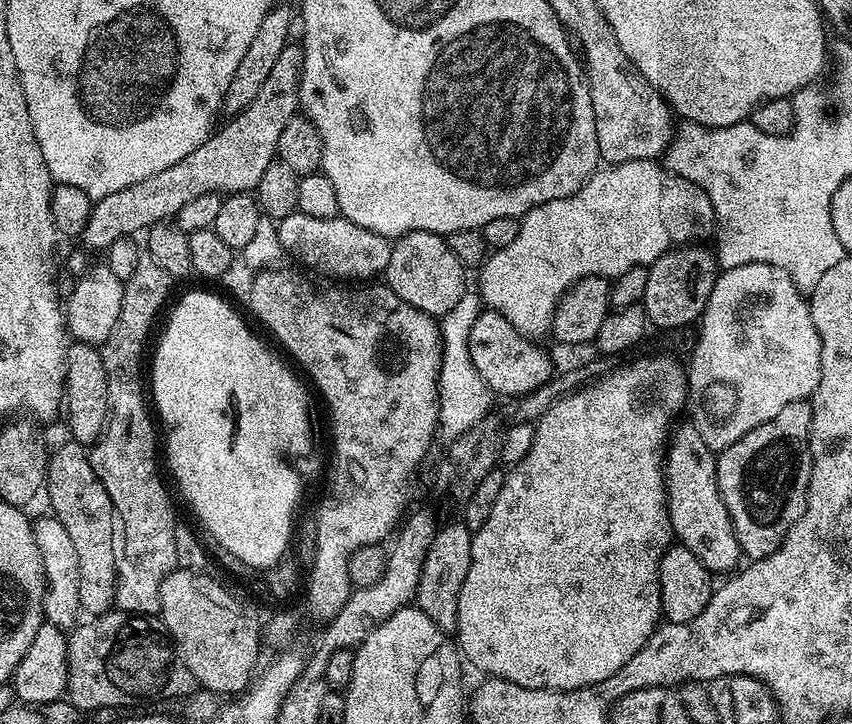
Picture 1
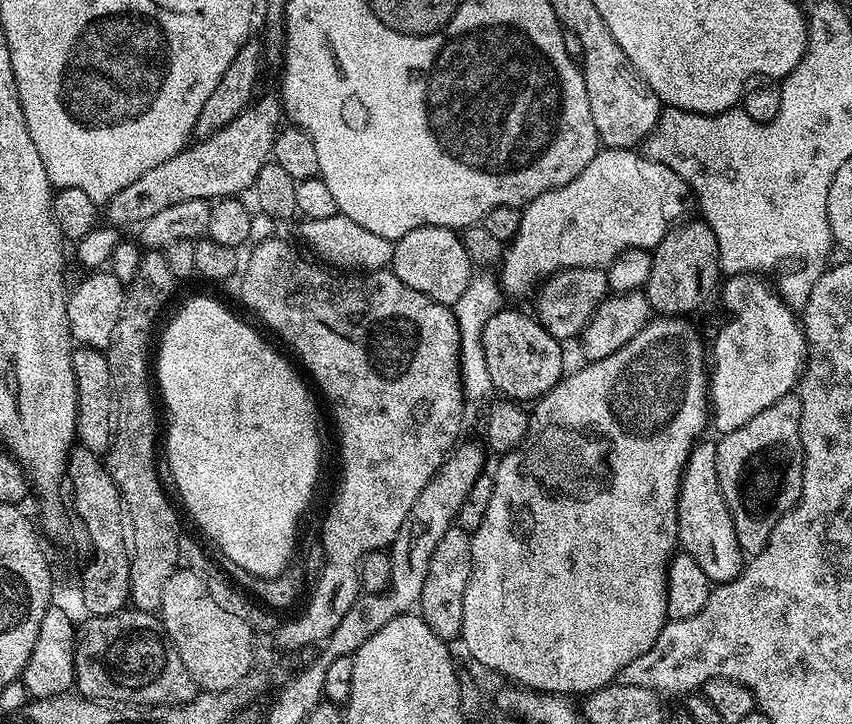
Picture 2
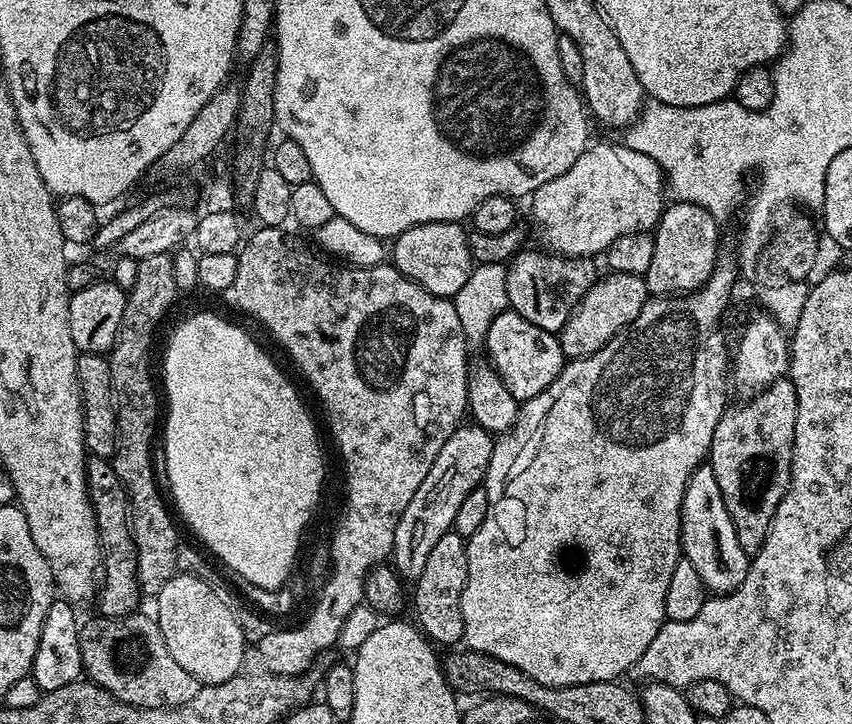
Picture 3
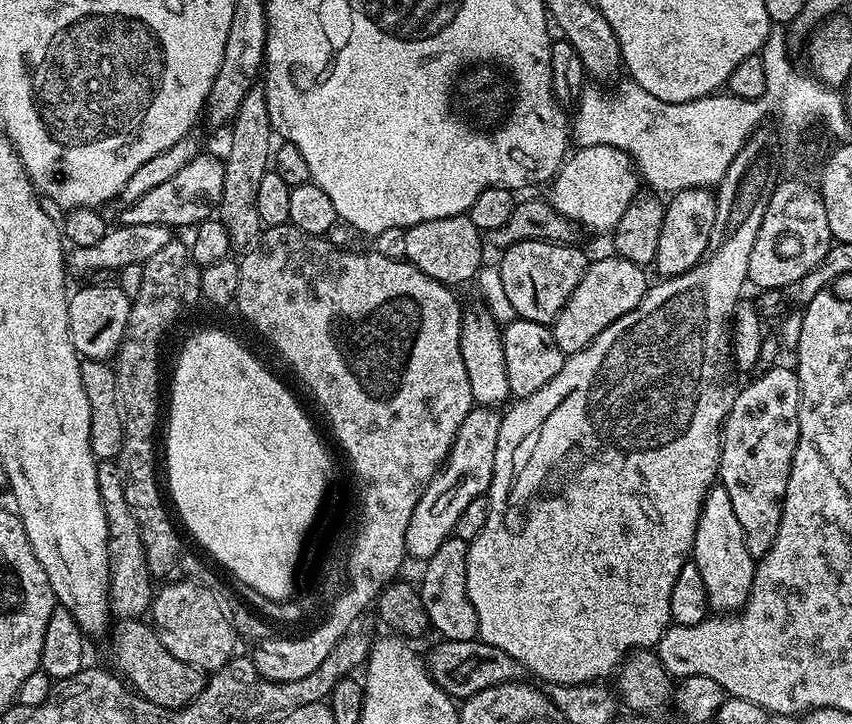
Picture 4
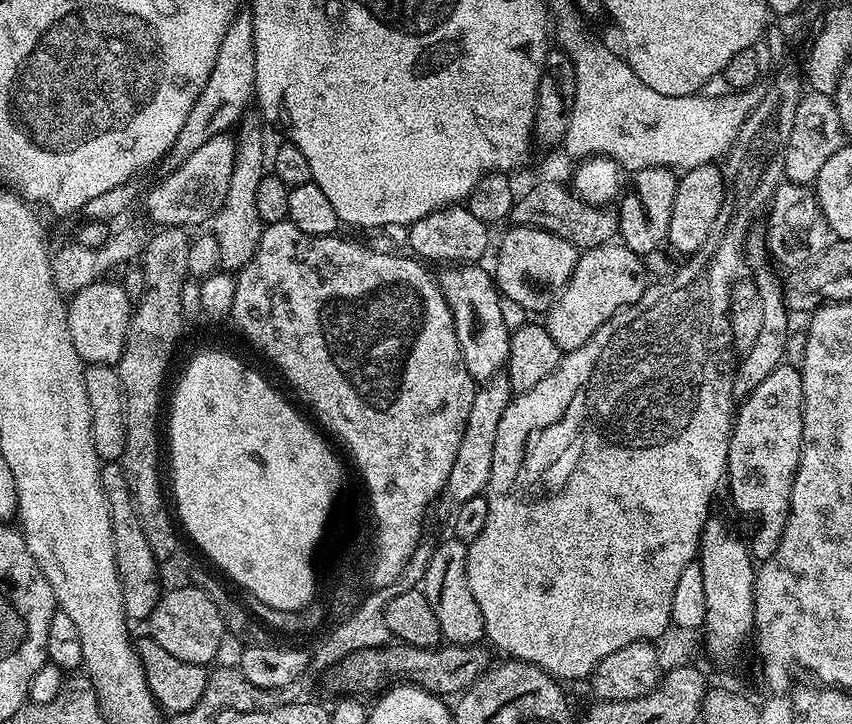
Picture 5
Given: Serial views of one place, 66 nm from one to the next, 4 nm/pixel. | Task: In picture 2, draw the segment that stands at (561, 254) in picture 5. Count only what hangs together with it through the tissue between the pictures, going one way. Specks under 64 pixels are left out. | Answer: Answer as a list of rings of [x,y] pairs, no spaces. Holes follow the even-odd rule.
[[[603,267],[562,268],[559,272],[549,275],[535,289],[536,309],[534,309],[534,315],[541,326],[556,340],[569,342],[568,340],[573,339],[572,341],[575,341],[583,333],[592,315],[596,313],[597,306],[607,300],[609,295],[608,273]]]

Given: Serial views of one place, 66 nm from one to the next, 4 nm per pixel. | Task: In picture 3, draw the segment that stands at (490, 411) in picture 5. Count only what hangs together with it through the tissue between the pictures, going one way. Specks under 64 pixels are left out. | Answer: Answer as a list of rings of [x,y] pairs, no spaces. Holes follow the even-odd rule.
[[[464,422],[454,430],[454,434],[450,434],[450,438],[446,438],[446,446],[438,450],[438,458],[434,458],[430,474],[422,478],[422,486],[418,486],[414,498],[410,498],[410,506],[406,506],[394,530],[390,560],[405,581],[414,582],[419,578],[422,569],[426,567],[426,558],[430,558],[430,550],[434,550],[438,538],[452,531],[454,514],[458,514],[466,494],[483,485],[484,475],[490,466],[493,443],[493,433],[487,432],[475,422]]]

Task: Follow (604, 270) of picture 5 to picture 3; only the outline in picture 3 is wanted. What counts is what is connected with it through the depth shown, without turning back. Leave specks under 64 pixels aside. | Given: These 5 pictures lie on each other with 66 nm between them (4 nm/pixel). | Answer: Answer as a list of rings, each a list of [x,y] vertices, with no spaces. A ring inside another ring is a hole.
[[[609,271],[608,276],[601,275],[594,286],[580,300],[578,307],[566,326],[558,333],[560,345],[568,360],[581,360],[606,346],[628,325],[638,318],[642,306],[650,298],[643,276],[622,276],[619,272]]]

